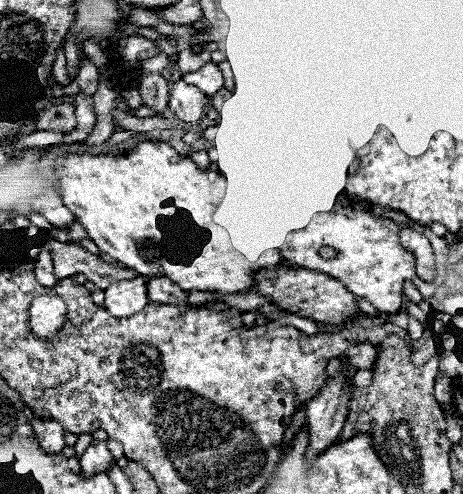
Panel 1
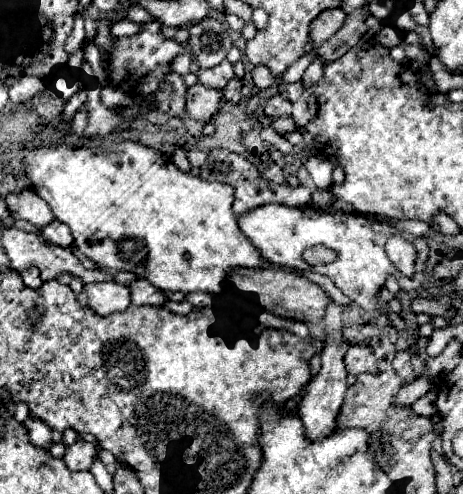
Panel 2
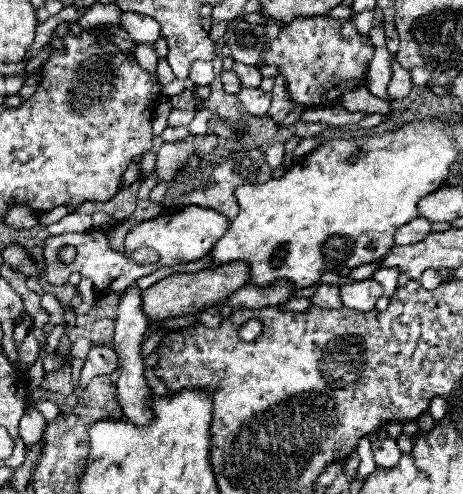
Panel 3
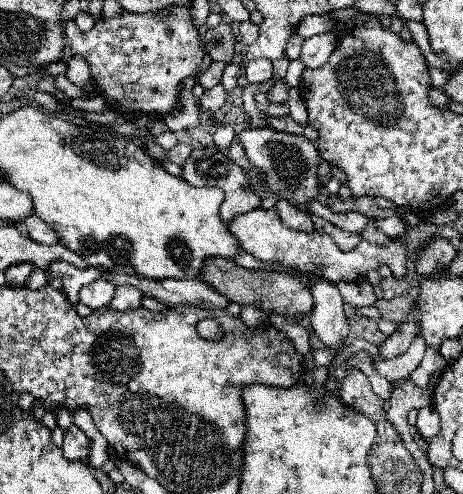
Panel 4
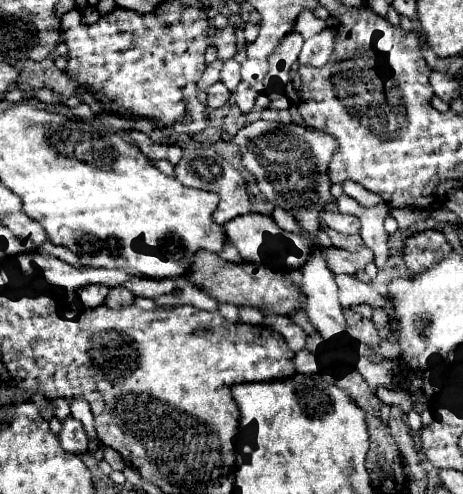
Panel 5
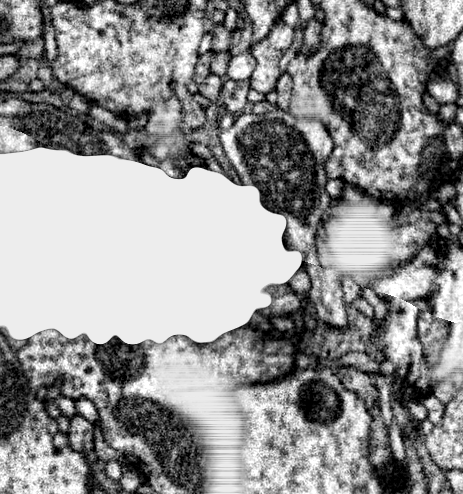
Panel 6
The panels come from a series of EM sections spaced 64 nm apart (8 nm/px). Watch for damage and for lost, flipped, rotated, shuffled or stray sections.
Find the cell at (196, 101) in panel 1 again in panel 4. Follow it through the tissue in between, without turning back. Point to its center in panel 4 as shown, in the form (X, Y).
(215, 99)

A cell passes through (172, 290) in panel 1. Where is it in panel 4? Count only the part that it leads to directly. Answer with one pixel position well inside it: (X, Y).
(126, 299)

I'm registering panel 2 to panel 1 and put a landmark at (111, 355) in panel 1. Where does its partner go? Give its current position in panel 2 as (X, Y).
(99, 357)

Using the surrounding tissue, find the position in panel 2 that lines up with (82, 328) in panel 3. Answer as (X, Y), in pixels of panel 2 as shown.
(380, 328)

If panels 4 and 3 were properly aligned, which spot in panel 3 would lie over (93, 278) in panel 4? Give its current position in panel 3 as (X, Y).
(369, 278)

